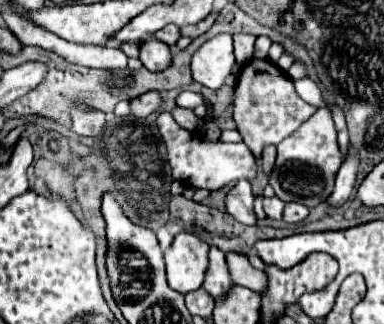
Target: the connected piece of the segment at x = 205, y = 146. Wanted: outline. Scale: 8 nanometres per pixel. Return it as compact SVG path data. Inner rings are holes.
M158 111L156 117L158 133L166 145L168 165L172 169L172 179L182 181L184 185L192 185L196 189L218 191L232 181L256 177L256 159L252 157L250 149L244 143L222 143L222 141L208 141L192 131L182 129L168 111Z

